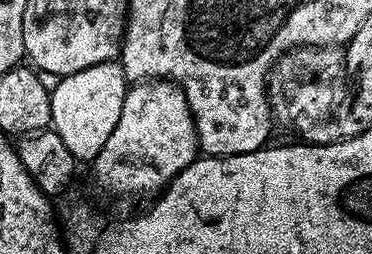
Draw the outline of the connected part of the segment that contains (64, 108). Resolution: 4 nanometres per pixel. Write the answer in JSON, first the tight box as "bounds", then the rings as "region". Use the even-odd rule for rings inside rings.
{"bounds":[50,60,129,161],"region":[[[106,60],[72,76],[64,76],[56,84],[59,85],[50,89],[51,128],[61,134],[65,146],[73,150],[76,161],[94,161],[95,156],[101,154],[101,146],[105,146],[109,134],[113,134],[117,118],[121,118],[121,106],[129,87],[122,63]]]}

